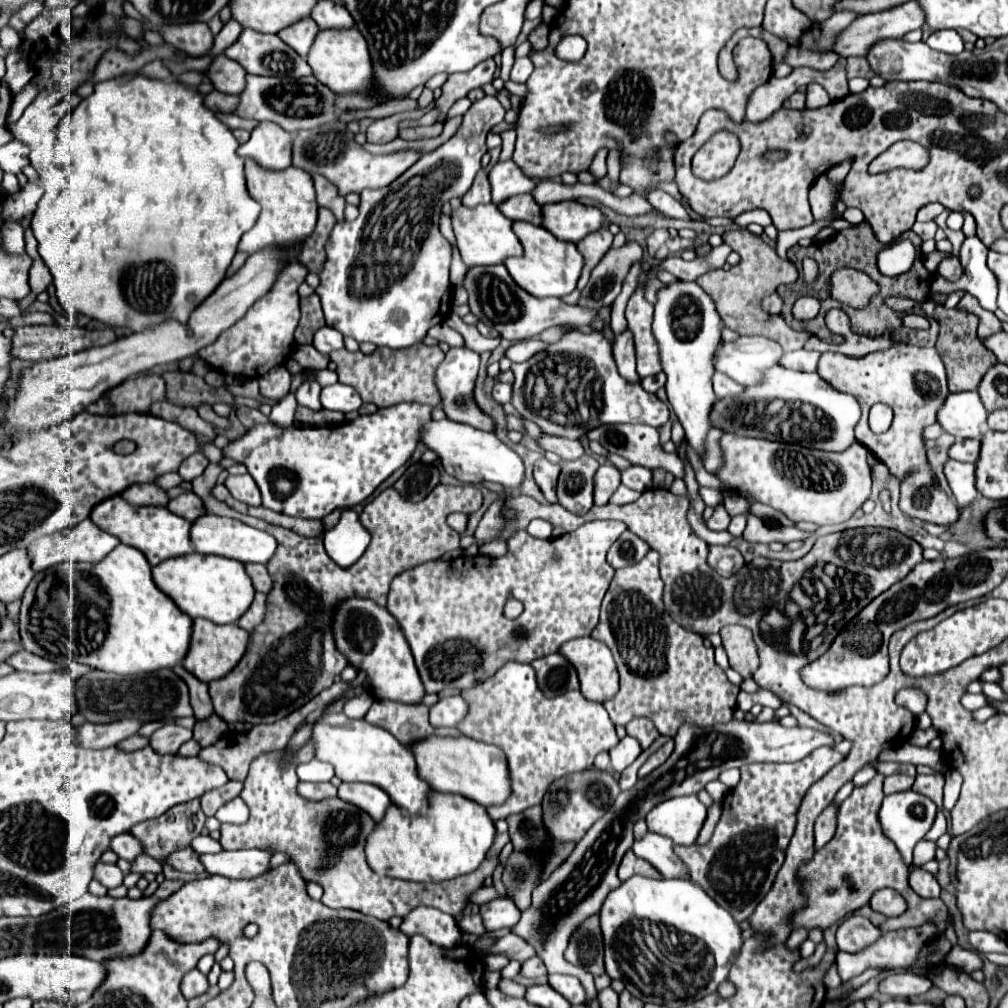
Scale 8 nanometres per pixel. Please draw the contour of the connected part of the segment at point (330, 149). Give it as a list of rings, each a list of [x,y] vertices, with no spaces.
[[[339,120],[313,130],[301,130],[295,134],[295,140],[293,140],[293,166],[303,168],[305,172],[323,174],[329,182],[333,182],[339,188],[341,196],[349,192],[359,194],[363,188],[385,188],[397,176],[401,176],[409,166],[413,166],[419,158],[421,158],[421,152],[417,150],[399,150],[383,156],[365,152],[353,140],[353,134],[347,132],[347,126]]]

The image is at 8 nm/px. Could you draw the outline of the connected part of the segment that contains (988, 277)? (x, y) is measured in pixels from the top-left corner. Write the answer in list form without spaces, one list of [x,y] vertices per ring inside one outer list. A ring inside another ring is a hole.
[[[977,236],[965,238],[959,252],[963,276],[957,282],[957,290],[961,288],[973,294],[985,310],[995,312],[997,310],[997,276],[993,276],[993,272],[989,270],[985,262],[987,252],[989,248],[983,242],[979,242]]]

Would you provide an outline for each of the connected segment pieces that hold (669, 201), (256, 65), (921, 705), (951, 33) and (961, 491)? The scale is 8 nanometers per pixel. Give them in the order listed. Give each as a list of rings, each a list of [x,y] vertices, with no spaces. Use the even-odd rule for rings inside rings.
[[[655,192],[655,194],[651,194],[651,196],[649,196],[649,202],[651,202],[657,210],[665,212],[665,214],[667,214],[667,216],[671,216],[671,218],[691,220],[691,218],[689,218],[689,212],[685,212],[683,204],[681,204],[681,202],[677,202],[673,196],[665,194],[665,192]]]
[[[245,28],[241,32],[241,36],[235,40],[235,44],[231,44],[223,54],[229,56],[231,60],[239,62],[249,74],[257,74],[257,76],[301,78],[301,76],[311,74],[309,64],[293,48],[289,48],[285,42],[281,42],[281,38],[277,34],[259,34],[251,28]]]
[[[905,688],[905,690],[899,690],[895,702],[897,702],[899,706],[909,708],[915,716],[919,716],[921,712],[925,712],[925,708],[927,708],[925,692],[921,692],[921,690],[917,690],[917,688]]]
[[[937,30],[927,38],[927,46],[937,52],[959,54],[963,50],[963,38],[955,30]]]
[[[949,460],[945,464],[945,476],[953,490],[953,496],[957,498],[959,508],[969,506],[979,496],[977,486],[975,486],[975,464],[963,464],[957,460]]]

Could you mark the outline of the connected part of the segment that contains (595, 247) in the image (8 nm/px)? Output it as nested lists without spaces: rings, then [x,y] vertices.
[[[601,228],[589,236],[585,236],[577,248],[583,252],[583,258],[585,258],[585,268],[583,268],[583,274],[577,282],[578,290],[583,290],[587,285],[587,280],[590,278],[591,270],[597,266],[597,262],[601,260],[601,256],[611,248],[611,242],[613,242],[613,234],[607,230],[607,228]]]

